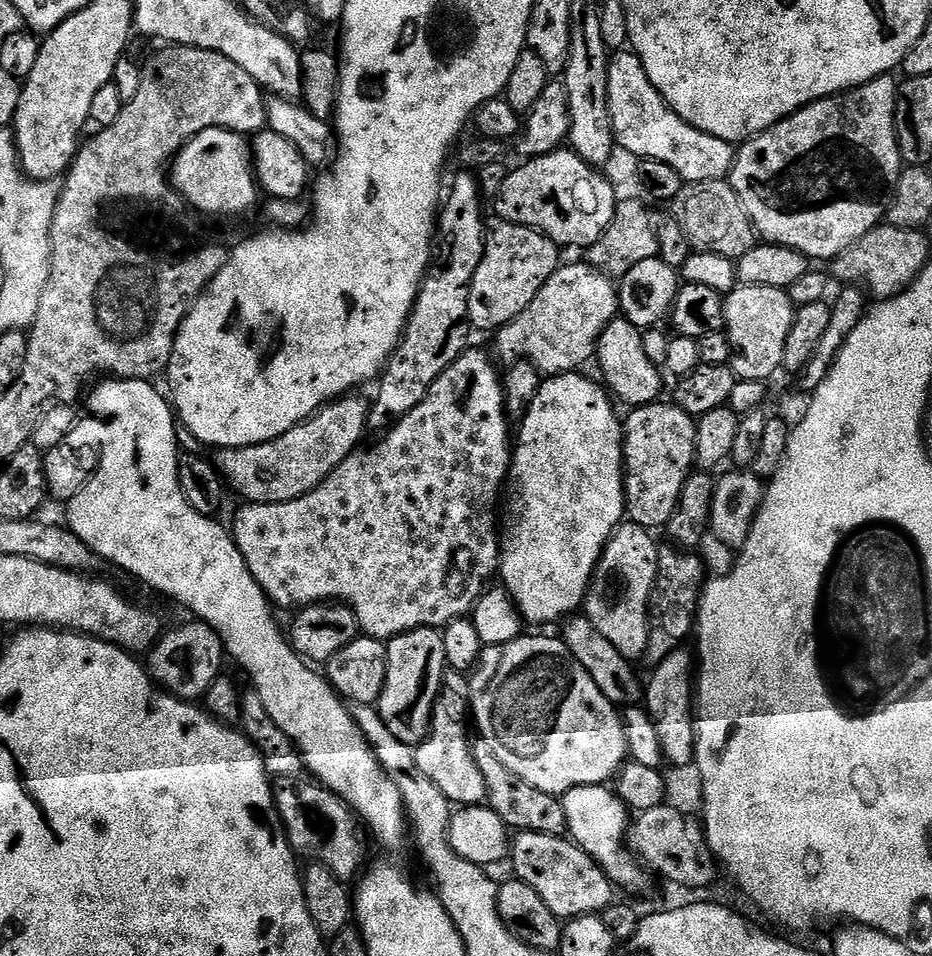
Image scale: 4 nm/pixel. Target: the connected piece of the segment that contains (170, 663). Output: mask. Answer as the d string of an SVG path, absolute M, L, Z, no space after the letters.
M203 622L192 623L196 624L184 624L173 632L165 631L147 653L146 667L165 692L172 693L180 700L196 702L222 676L220 667L226 661L226 649L216 629Z

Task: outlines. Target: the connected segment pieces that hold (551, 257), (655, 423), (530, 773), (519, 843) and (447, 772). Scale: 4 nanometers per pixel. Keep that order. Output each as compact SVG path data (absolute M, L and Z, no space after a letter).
M497 219L495 223L491 225L482 266L478 266L478 274L474 276L468 303L468 319L476 330L499 330L516 320L518 314L522 314L522 310L534 302L538 290L546 286L546 282L562 264L561 249L544 233L521 224L511 224L509 220Z
M675 402L633 407L623 421L626 516L646 529L663 529L679 506L684 484L696 464L697 421Z
M521 634L515 640L503 645L501 652L502 658L497 662L493 674L491 674L488 667L482 667L476 676L473 675L472 688L475 693L476 691L484 691L492 696L492 726L490 726L490 732L497 737L499 747L505 753L506 751L513 752L522 763L528 764L522 771L522 776L533 787L557 798L563 797L564 793L582 786L607 785L609 783L608 779L611 778L612 780L629 759L625 717L622 715L621 709L609 701L606 694L599 689L598 683L591 677L586 666L572 654L563 638L555 640L552 636L527 636L527 634Z
M521 831L510 849L515 875L534 886L538 894L561 921L575 921L579 916L603 913L614 904L614 885L604 867L571 839L548 832Z
M456 670L444 681L442 702L437 703L428 739L415 749L417 769L431 780L442 793L445 801L460 804L456 806L483 805L488 800L488 784L473 752L473 741L464 729L464 715L468 712L470 680L463 671Z

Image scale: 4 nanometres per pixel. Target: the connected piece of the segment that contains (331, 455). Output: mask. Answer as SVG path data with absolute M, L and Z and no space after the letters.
M360 394L341 396L339 400L325 404L307 422L290 429L286 434L270 442L257 444L255 448L239 449L240 465L236 468L236 480L248 488L256 480L257 504L290 502L310 494L337 466L361 447L360 439L369 431L369 401Z

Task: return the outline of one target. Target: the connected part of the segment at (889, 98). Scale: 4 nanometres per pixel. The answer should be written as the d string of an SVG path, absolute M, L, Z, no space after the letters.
M895 75L879 76L862 86L852 88L848 92L840 92L837 96L827 96L800 108L792 116L787 116L770 130L760 133L752 140L747 141L738 148L736 161L732 164L730 183L741 200L742 206L748 211L749 218L757 233L767 243L781 244L783 247L795 248L812 262L827 261L833 254L839 254L852 247L856 241L862 239L873 228L885 219L886 210L891 208L892 199L896 196L896 187L900 181L902 161L900 159L899 138L896 130L896 100L898 80Z

